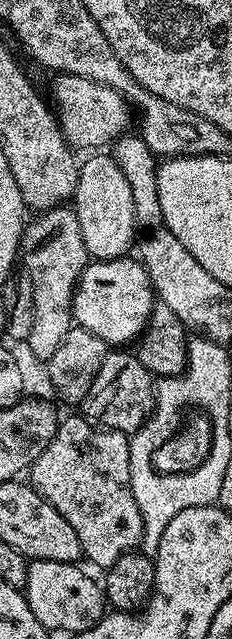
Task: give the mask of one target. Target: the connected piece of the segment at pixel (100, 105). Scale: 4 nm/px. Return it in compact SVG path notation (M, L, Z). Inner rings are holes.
M63 72L53 76L51 104L54 106L60 130L73 150L100 151L104 144L115 142L129 132L128 124L133 124L134 113L128 100L118 91L98 83L94 79L86 79L82 75Z

